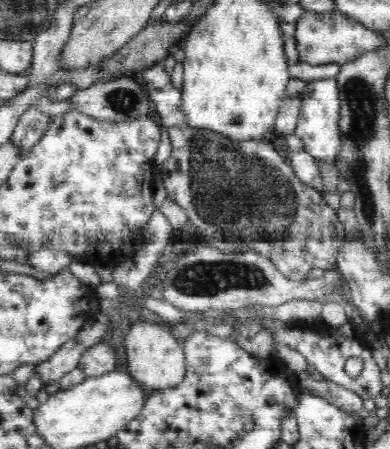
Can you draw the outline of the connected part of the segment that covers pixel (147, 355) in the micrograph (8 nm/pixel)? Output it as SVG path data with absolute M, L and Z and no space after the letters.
M144 320L144 323L134 323L124 338L126 348L126 361L131 378L140 383L150 395L155 391L166 391L172 387L178 387L186 377L186 361L183 345L178 339L167 331L167 327L159 323L151 323Z

